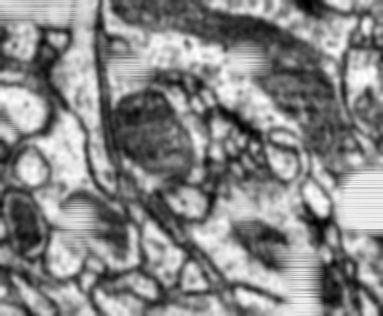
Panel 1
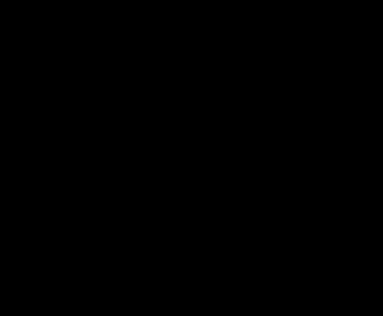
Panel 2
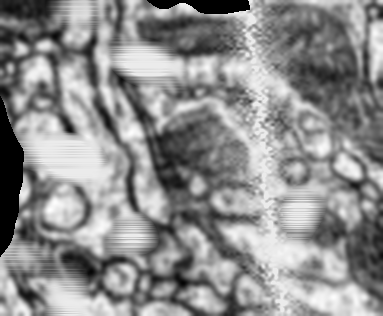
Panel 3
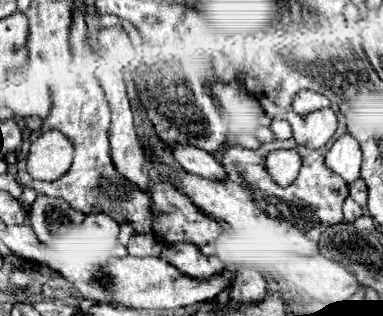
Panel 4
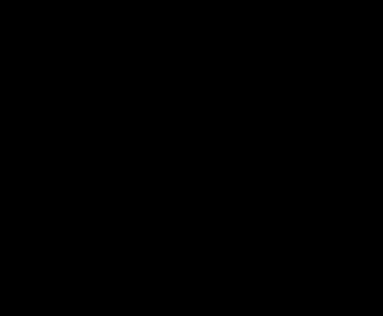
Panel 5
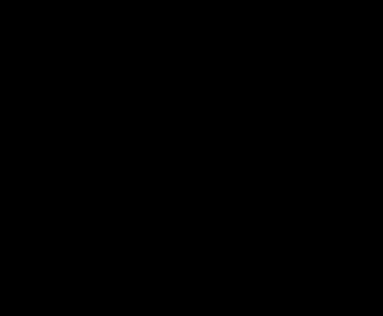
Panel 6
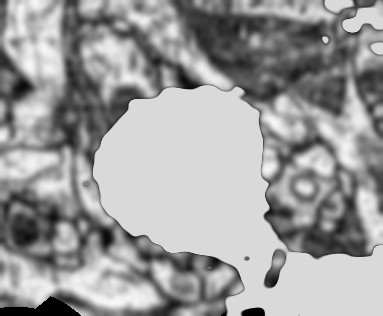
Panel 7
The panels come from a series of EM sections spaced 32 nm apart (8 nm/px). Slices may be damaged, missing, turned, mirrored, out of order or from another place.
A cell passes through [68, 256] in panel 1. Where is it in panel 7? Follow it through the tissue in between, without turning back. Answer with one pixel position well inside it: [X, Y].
[66, 237]

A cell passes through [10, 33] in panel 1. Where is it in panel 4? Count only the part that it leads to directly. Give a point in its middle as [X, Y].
[7, 48]

